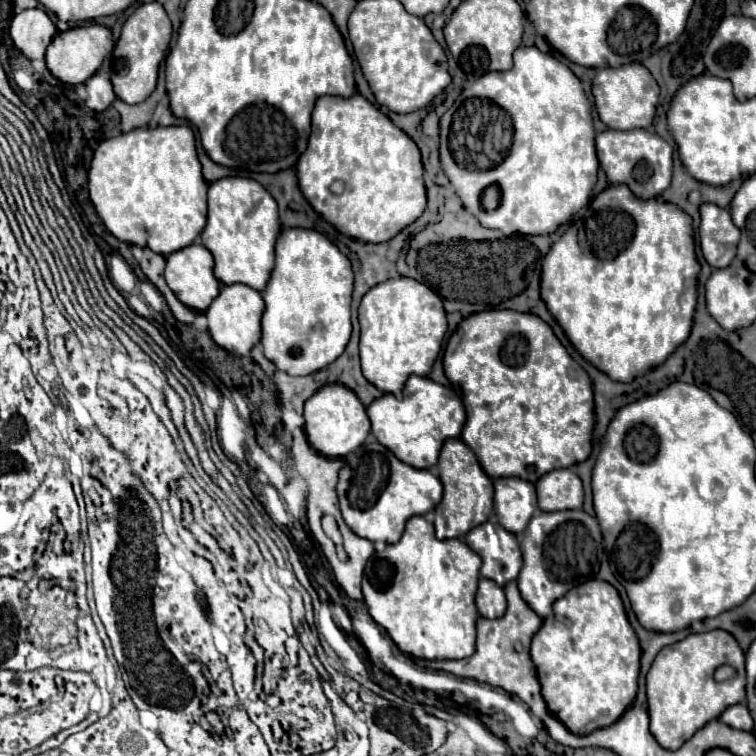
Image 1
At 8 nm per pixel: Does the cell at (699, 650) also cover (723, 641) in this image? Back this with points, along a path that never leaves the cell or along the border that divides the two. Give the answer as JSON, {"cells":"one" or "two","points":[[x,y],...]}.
{"cells":"one","points":[[715,653]]}

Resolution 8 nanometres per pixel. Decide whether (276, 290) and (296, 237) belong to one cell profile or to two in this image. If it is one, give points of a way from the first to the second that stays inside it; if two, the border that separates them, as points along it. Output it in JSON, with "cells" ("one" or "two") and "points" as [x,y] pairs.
{"cells":"one","points":[[285,261]]}

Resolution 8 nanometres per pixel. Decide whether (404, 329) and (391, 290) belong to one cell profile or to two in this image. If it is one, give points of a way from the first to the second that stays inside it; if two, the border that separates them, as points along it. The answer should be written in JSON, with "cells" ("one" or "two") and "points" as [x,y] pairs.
{"cells":"one","points":[[402,329]]}

